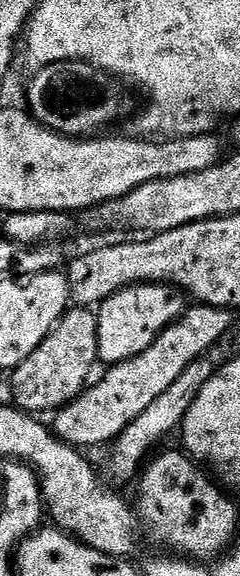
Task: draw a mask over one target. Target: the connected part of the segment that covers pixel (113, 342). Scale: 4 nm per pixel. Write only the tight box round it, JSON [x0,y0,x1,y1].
[96,283,188,367]

